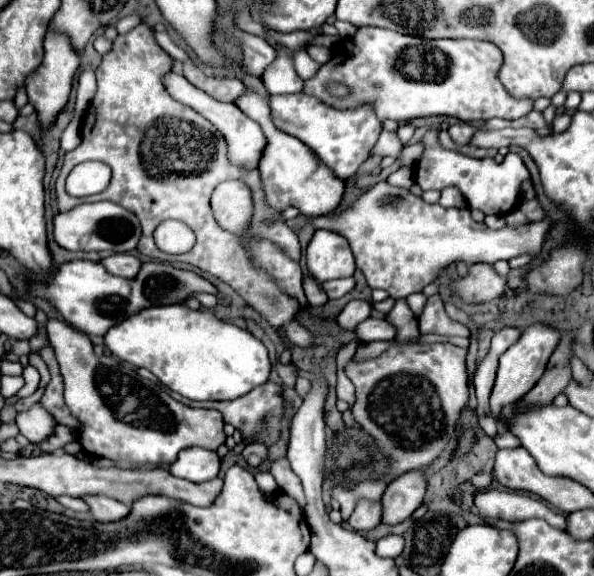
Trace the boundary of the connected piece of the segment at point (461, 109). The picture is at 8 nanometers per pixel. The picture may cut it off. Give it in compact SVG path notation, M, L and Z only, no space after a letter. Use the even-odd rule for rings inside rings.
M359 27L357 33L349 39L343 39L335 49L331 61L321 65L317 75L303 83L303 93L317 97L329 107L335 109L355 109L365 103L369 103L377 115L377 119L383 123L385 119L393 119L397 123L409 123L419 117L457 117L461 121L489 121L493 117L503 119L519 119L531 111L533 101L531 99L513 99L505 87L497 79L497 71L503 63L501 51L487 41L473 41L473 39L421 39L411 35L401 35L397 31L379 29L379 27ZM329 81L341 81L353 89L353 93L345 99L331 97L325 91L325 83Z

